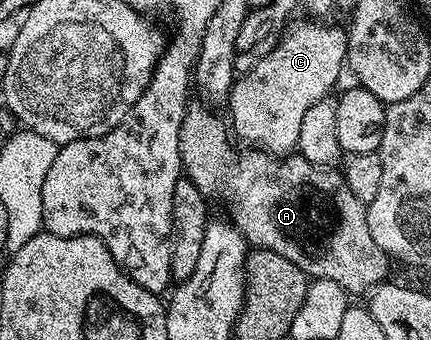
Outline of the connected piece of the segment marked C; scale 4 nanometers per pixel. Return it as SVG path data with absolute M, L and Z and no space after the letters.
M301 19L293 24L282 32L281 39L271 51L271 55L259 59L259 63L255 63L251 71L240 74L234 80L233 89L227 98L232 136L238 142L241 140L245 141L241 143L252 143L274 155L289 155L296 150L299 127L303 123L303 114L307 107L334 92L333 84L340 79L341 69L343 73L347 65L349 34L342 26L340 29L337 25L329 25L333 23L322 23L317 19Z

